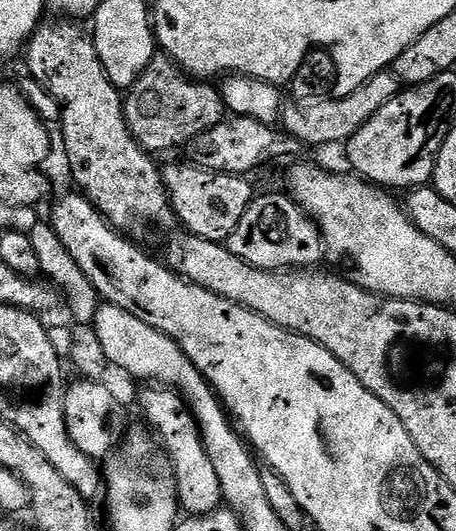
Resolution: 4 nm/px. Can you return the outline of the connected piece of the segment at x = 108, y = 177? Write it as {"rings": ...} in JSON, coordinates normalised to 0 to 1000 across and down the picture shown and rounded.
{"rings":[[[160,36],[92,38],[50,94],[64,137],[134,196],[134,266],[171,358],[250,431],[294,443],[316,416],[382,422],[355,320],[292,260],[274,230],[268,169],[254,168],[217,119],[208,81]]]}

